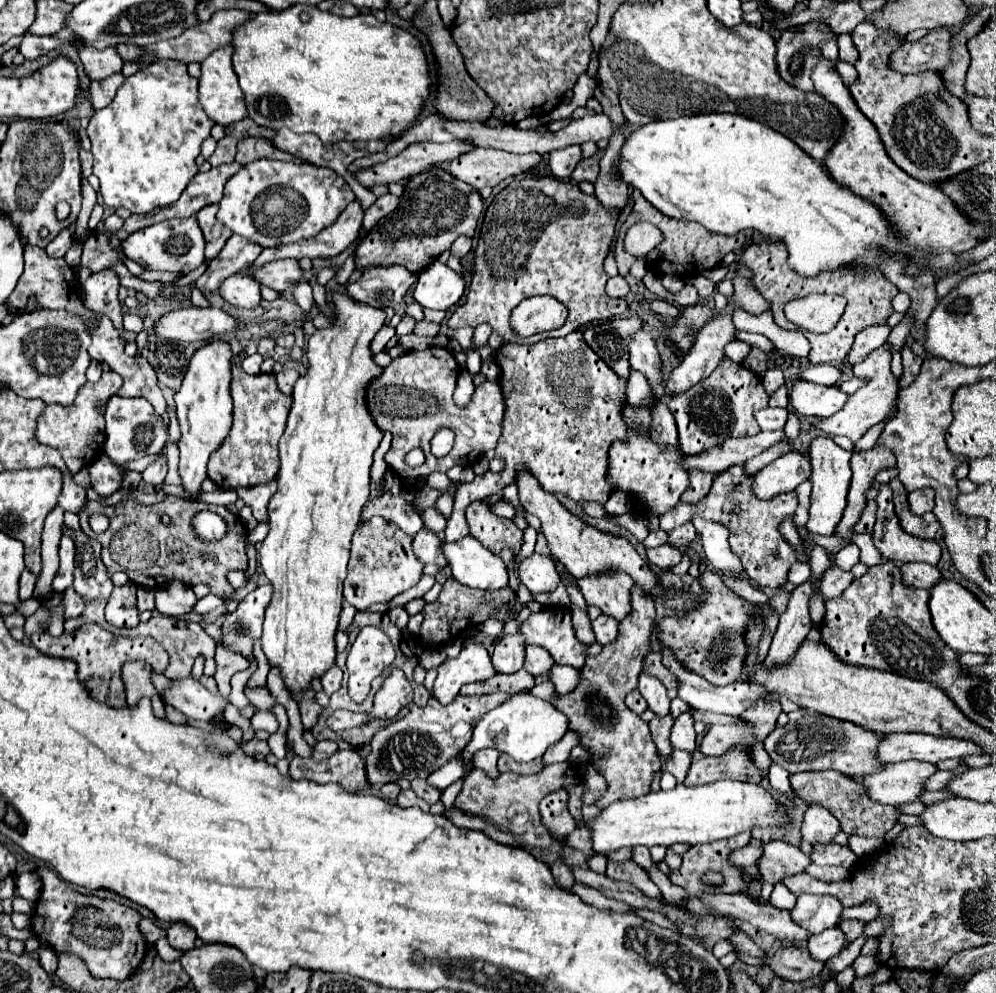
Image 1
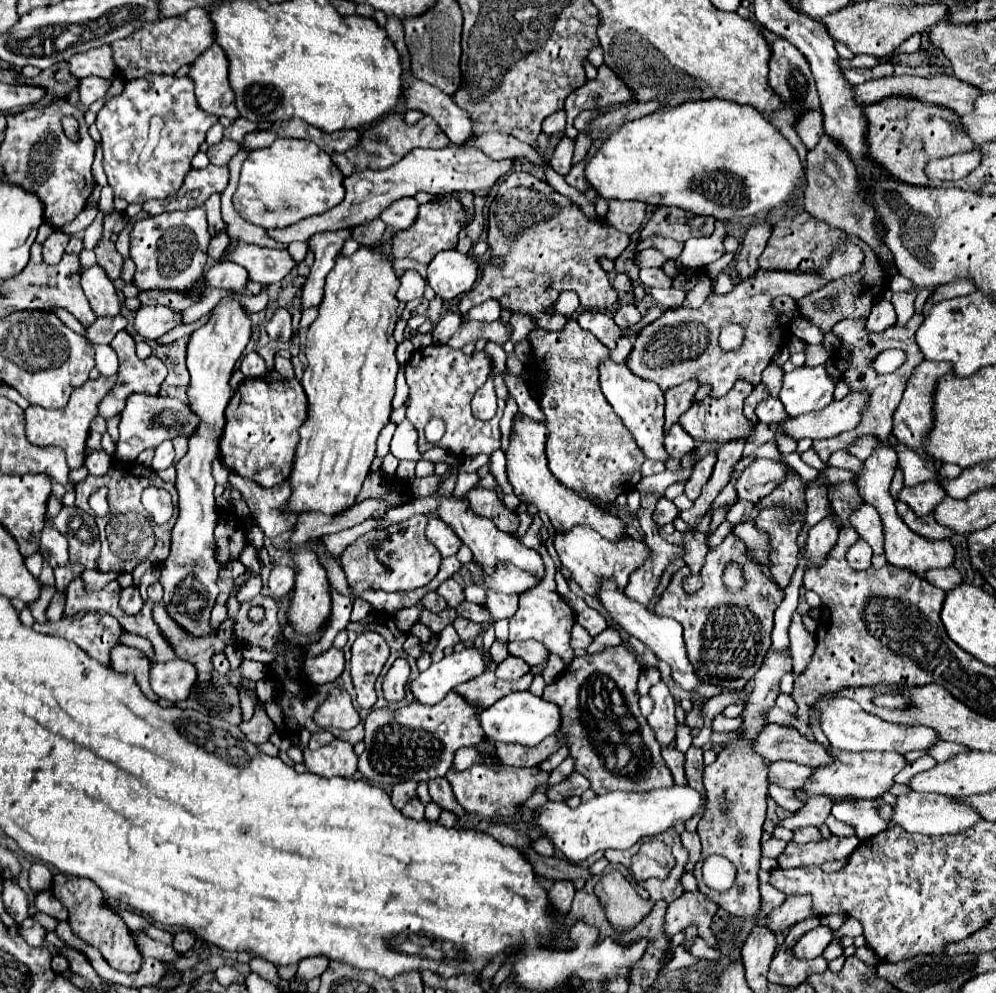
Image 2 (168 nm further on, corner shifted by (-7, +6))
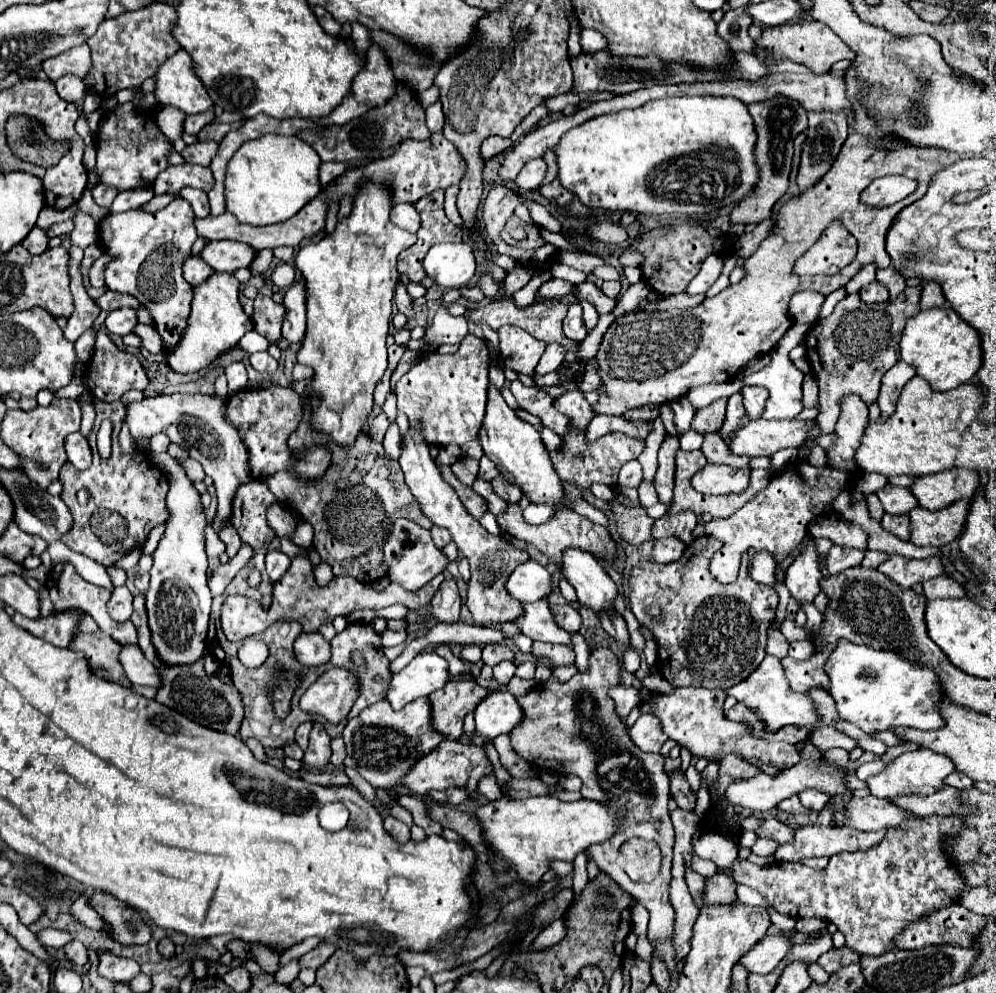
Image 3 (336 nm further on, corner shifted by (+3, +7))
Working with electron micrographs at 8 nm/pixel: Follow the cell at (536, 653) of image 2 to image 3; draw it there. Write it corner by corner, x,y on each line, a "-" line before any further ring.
487,644
483,646
483,662
489,666
495,666
503,660
515,660
515,654
505,644

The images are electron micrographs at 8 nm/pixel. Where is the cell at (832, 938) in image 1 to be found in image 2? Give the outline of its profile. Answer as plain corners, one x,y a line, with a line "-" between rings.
819,925
817,929
811,929
803,937
799,937
791,947
791,953
799,959
815,959
823,953
823,949
829,943
831,943
831,929
825,925

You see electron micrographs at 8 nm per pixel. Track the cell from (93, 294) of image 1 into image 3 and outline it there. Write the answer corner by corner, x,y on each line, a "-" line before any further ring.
71,245
69,248
69,278
70,289
75,298
75,312
67,320
67,326
63,328
65,338
75,342
99,316
101,308
97,302
87,294
87,288
83,284
83,274
81,274
81,261
83,259
83,250
77,246

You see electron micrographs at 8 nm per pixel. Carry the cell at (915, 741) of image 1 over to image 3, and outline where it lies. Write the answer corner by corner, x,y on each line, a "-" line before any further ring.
767,654
765,660
759,664
759,668
745,682
739,682
737,686
729,688
727,694
737,698
739,702
743,702
745,706
753,708
757,712
757,716
767,724
767,730
771,730
771,732
775,732
787,724
807,726
809,730
819,730
823,726
829,726
823,720
823,716
817,712
817,706
811,700
811,696
801,696
801,694
795,694
789,690
789,682
783,674
783,666
777,656

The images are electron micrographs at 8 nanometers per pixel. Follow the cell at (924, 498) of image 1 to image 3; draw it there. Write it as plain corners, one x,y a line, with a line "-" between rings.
891,484
877,490
877,496
879,496
885,512
889,512
889,514
907,514
919,504
909,488
891,486

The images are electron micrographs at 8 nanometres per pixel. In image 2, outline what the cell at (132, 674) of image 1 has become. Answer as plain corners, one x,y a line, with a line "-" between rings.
119,643
119,647
115,647
115,651
111,651
111,667
115,671
129,671
135,675
137,685
141,687
143,695
151,701
157,701
159,697
153,693
153,689
149,687
149,659
139,651
139,649
131,649

